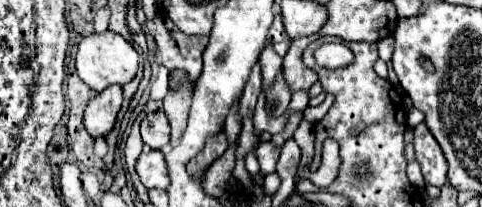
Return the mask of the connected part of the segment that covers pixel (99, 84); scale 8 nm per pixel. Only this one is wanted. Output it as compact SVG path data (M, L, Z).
M111 30L101 32L101 34L91 34L85 36L79 42L79 50L77 50L77 72L79 78L89 84L89 88L93 88L95 92L105 90L111 84L127 84L133 80L135 72L137 72L137 64L139 64L139 54L135 52L135 48L121 36L115 34Z

